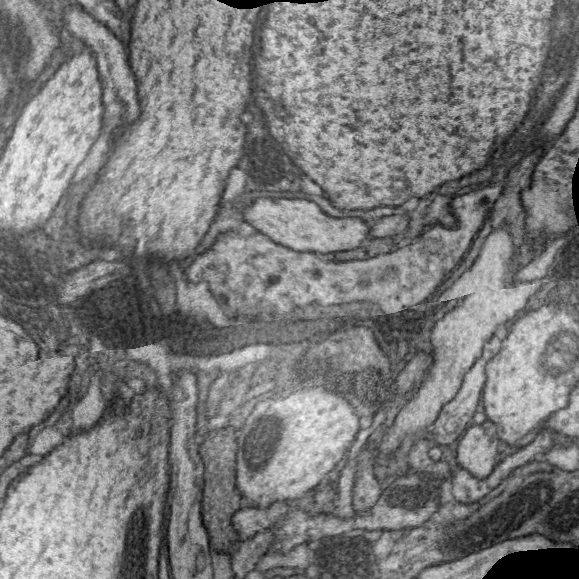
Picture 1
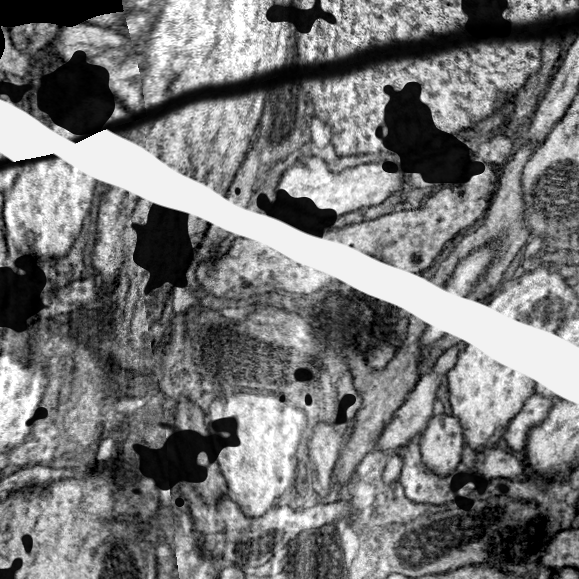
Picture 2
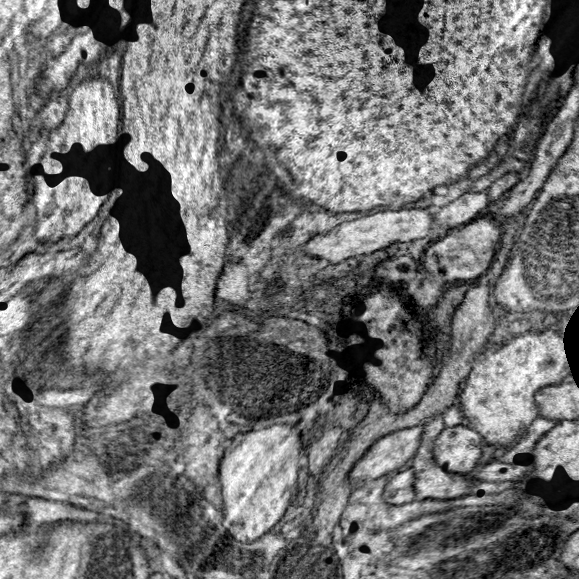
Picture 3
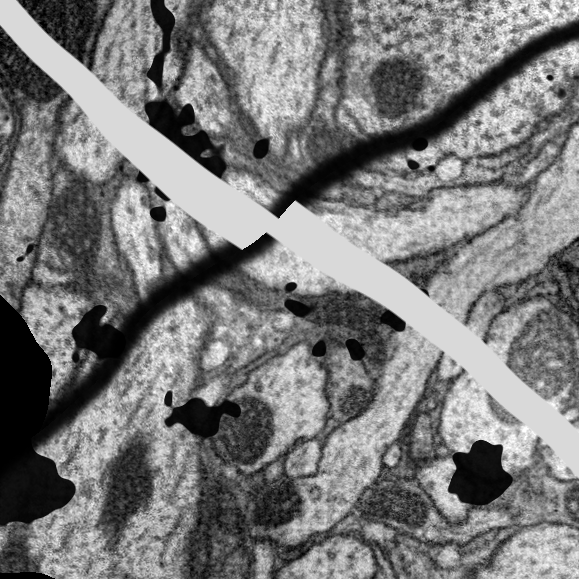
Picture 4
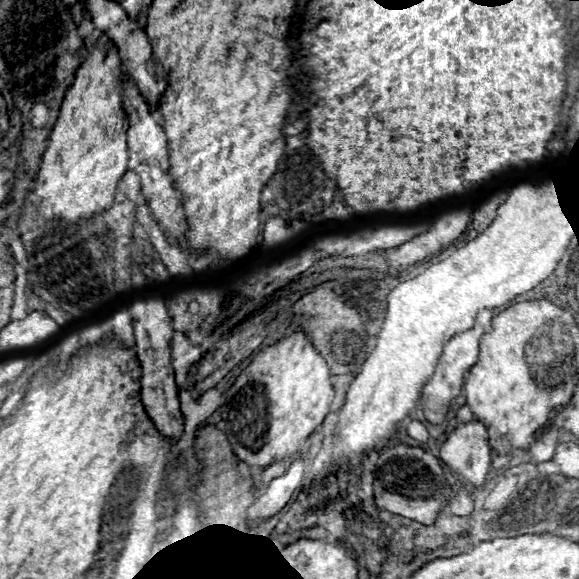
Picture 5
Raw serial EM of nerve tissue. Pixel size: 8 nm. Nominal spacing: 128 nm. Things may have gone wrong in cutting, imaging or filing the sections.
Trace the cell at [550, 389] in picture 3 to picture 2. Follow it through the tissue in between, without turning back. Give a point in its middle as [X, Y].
[578, 337]

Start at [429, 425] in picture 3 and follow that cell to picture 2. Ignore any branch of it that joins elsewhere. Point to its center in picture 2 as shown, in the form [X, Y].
[420, 486]

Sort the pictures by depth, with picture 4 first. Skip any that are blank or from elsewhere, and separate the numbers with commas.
4, 5, 1, 2, 3

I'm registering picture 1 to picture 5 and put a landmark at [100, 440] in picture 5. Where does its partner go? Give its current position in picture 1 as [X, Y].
[125, 465]

